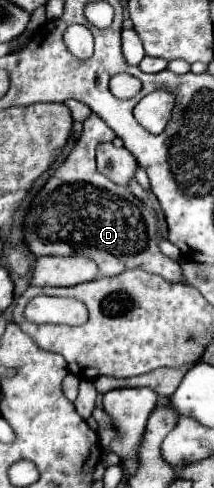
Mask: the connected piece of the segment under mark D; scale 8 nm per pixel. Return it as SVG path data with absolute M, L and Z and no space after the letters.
M90 116L84 122L82 136L66 160L56 168L44 188L34 196L28 208L22 234L24 244L34 256L82 256L98 264L100 276L118 276L120 272L142 268L160 274L170 282L182 282L180 266L166 258L158 248L156 214L144 206L128 188L100 176L94 162L94 150L102 142L112 142L116 134L98 118Z

